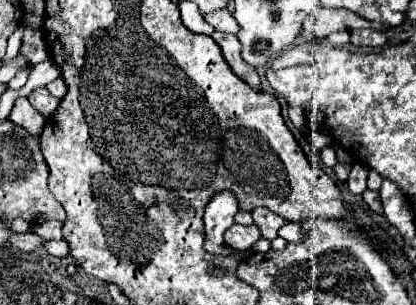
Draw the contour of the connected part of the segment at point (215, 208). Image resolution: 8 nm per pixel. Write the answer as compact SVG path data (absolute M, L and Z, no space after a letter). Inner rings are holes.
M219 191L215 197L209 201L205 209L205 249L215 255L225 255L221 243L223 243L223 233L235 223L233 217L239 211L237 197L231 191Z

